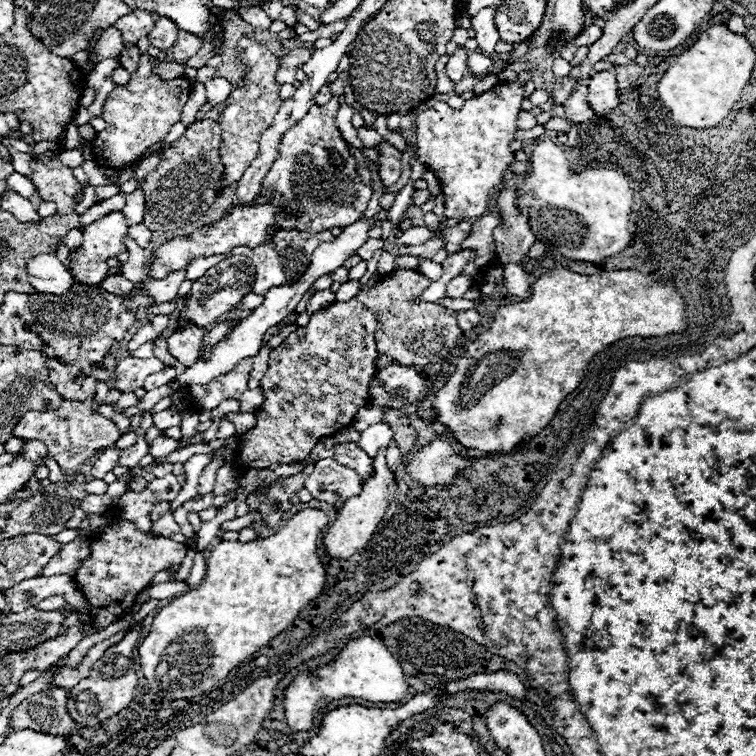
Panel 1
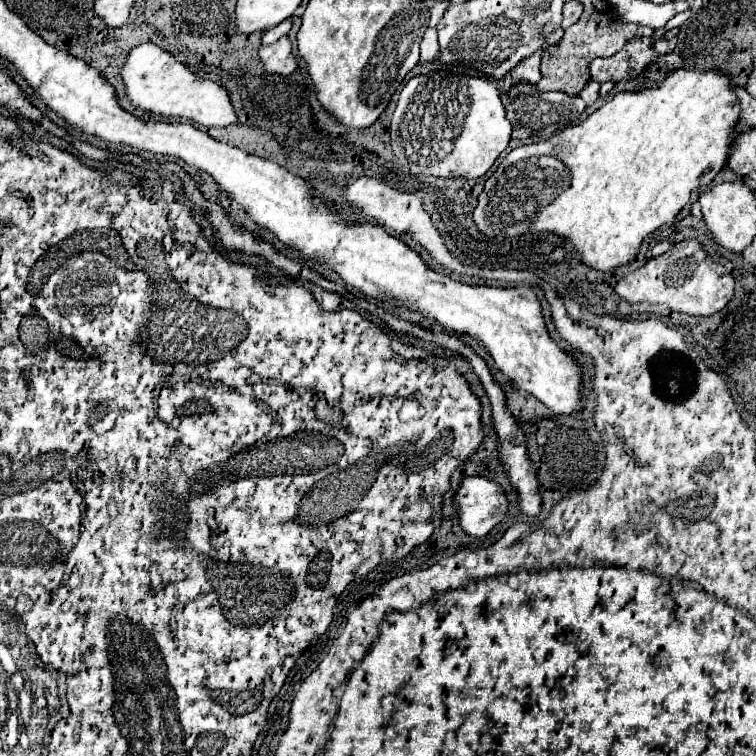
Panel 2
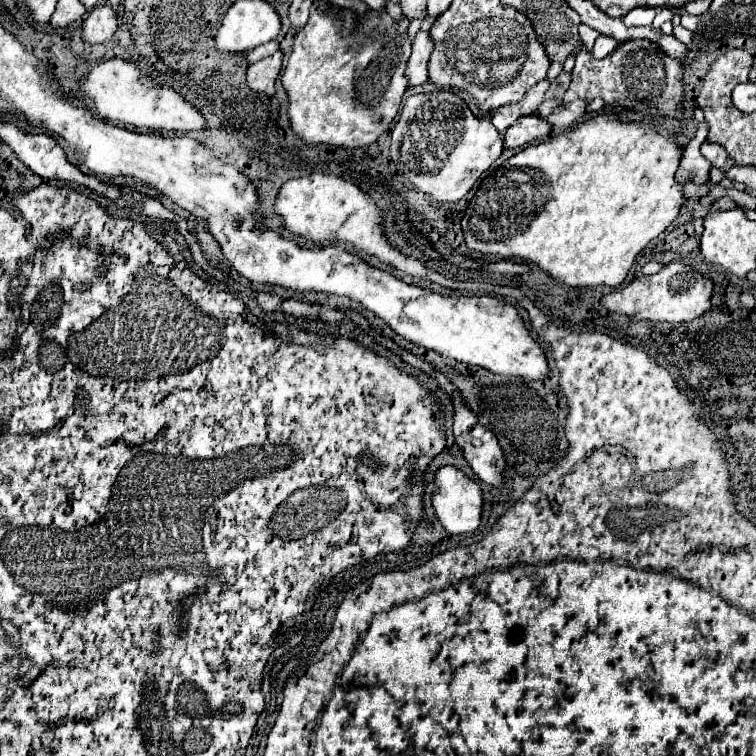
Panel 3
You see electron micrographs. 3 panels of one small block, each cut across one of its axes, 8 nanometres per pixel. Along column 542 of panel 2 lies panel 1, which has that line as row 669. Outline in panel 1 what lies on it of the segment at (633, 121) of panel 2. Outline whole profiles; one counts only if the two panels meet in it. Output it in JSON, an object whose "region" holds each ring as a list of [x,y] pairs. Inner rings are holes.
{"region":[[[306,508],[286,522],[276,534],[254,542],[220,542],[210,558],[206,576],[194,590],[176,596],[154,616],[148,636],[138,648],[138,660],[148,688],[168,700],[190,700],[202,692],[210,692],[240,662],[252,658],[262,646],[292,626],[298,612],[306,608],[324,588],[326,568],[316,554],[316,540],[328,524],[322,510]]]}

